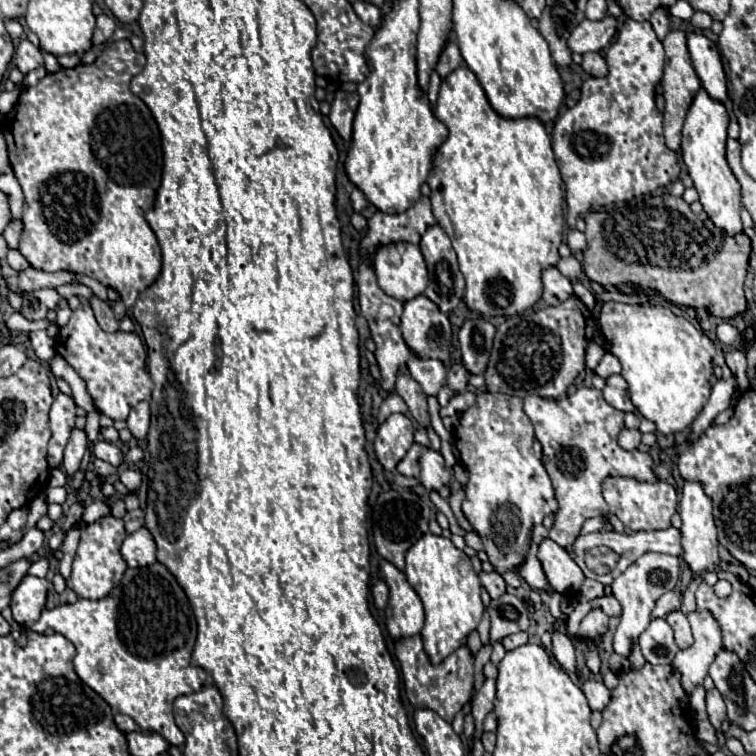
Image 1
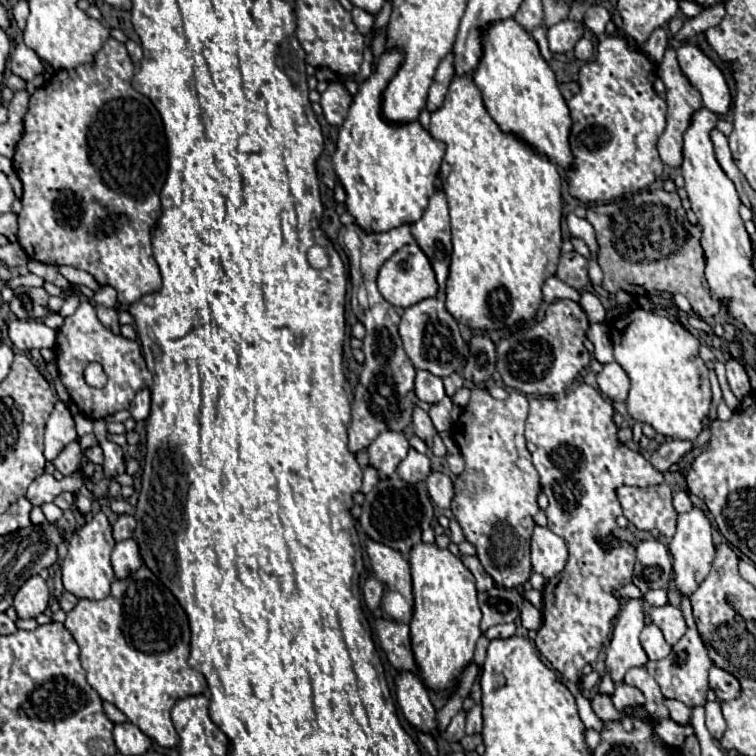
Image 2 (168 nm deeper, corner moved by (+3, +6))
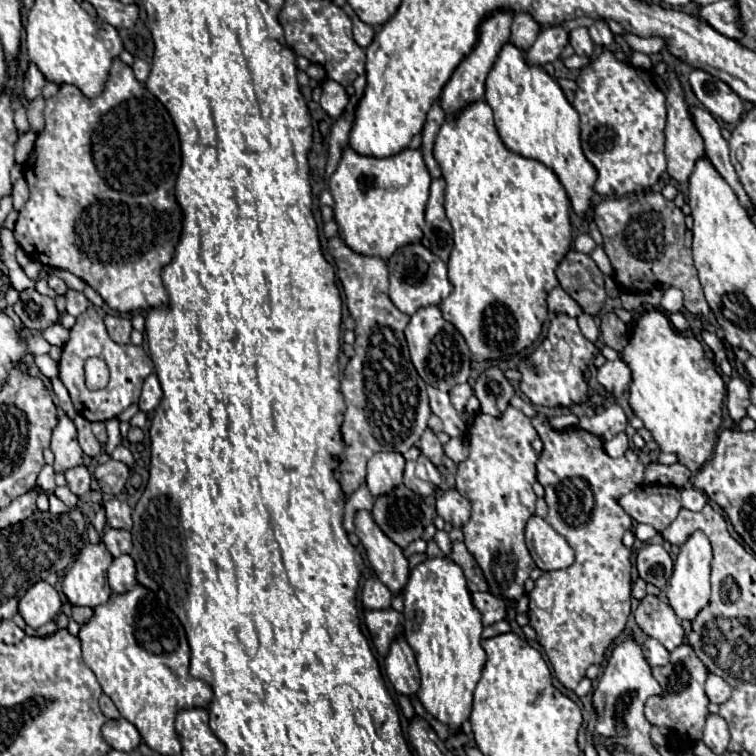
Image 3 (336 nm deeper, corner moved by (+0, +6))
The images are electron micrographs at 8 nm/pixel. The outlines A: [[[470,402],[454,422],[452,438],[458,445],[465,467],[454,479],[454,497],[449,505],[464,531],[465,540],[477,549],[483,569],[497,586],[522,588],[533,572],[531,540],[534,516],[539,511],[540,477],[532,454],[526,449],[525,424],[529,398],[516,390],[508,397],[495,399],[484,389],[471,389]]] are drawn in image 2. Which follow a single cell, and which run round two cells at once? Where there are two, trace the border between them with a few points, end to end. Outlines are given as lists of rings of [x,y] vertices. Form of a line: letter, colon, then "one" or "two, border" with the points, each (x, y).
A: one

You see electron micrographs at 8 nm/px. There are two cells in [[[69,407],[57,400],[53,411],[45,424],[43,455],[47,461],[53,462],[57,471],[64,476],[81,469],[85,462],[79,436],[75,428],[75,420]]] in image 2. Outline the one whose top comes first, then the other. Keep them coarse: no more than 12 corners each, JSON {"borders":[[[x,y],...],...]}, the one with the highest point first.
{"borders":[[[56,399],[46,420],[43,455],[54,462],[79,439],[67,404]],[[74,440],[54,459],[64,476],[81,469],[85,462],[79,441]]]}

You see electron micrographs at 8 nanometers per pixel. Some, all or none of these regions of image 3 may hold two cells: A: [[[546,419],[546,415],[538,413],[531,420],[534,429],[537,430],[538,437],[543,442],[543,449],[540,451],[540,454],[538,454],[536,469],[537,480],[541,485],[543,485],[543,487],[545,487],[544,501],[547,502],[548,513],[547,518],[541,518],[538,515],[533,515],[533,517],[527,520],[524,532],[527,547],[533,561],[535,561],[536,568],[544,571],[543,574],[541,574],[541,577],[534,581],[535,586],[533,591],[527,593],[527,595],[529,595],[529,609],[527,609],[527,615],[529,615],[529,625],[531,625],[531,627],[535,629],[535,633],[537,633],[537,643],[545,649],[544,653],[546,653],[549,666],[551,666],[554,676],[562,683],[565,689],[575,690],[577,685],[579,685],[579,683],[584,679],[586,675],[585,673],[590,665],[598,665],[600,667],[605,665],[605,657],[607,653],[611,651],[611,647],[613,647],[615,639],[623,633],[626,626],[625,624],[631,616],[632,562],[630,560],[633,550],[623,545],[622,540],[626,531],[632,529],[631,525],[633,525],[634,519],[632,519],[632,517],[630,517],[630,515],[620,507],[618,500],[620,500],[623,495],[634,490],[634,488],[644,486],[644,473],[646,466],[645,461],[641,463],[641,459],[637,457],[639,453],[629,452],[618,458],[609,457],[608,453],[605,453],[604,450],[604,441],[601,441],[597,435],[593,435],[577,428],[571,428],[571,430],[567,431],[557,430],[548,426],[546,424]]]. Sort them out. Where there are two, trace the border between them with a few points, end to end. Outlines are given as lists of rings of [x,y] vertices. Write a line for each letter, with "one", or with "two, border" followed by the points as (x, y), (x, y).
A: two, border (546, 518), (572, 550), (574, 561), (565, 568), (544, 572)

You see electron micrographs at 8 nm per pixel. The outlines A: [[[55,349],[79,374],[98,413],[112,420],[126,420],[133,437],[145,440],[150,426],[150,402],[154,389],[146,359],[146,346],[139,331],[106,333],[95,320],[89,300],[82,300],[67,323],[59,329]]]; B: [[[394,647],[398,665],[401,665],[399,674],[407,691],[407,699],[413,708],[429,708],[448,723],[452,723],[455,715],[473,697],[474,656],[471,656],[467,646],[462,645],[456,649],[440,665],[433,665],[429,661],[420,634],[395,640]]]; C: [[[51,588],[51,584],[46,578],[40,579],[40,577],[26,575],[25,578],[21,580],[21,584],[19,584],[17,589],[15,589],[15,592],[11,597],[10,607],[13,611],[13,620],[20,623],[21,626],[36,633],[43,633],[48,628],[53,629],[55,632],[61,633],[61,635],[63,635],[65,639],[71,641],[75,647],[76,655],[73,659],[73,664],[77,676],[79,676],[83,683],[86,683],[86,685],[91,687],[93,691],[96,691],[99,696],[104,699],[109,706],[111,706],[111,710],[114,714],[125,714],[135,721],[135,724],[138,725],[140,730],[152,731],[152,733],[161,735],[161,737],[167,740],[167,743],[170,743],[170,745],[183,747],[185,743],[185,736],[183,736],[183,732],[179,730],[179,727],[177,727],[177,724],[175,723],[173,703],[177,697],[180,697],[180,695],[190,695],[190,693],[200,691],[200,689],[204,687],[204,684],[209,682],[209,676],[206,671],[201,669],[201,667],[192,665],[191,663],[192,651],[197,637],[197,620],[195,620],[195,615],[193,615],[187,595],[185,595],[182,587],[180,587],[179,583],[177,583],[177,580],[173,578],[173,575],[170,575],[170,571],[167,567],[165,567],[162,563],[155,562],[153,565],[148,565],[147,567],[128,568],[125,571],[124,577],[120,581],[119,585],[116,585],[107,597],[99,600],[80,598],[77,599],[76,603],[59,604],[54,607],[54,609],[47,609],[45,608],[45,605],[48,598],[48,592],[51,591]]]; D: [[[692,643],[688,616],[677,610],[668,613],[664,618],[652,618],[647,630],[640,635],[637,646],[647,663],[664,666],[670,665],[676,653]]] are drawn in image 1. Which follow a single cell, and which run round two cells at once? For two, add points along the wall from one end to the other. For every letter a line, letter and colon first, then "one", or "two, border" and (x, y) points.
A: two, border (149, 402), (147, 400), (139, 401), (129, 411), (126, 419)
B: one
C: two, border (44, 607), (36, 620), (23, 626)
D: two, border (664, 618), (672, 630), (674, 643), (680, 649)

